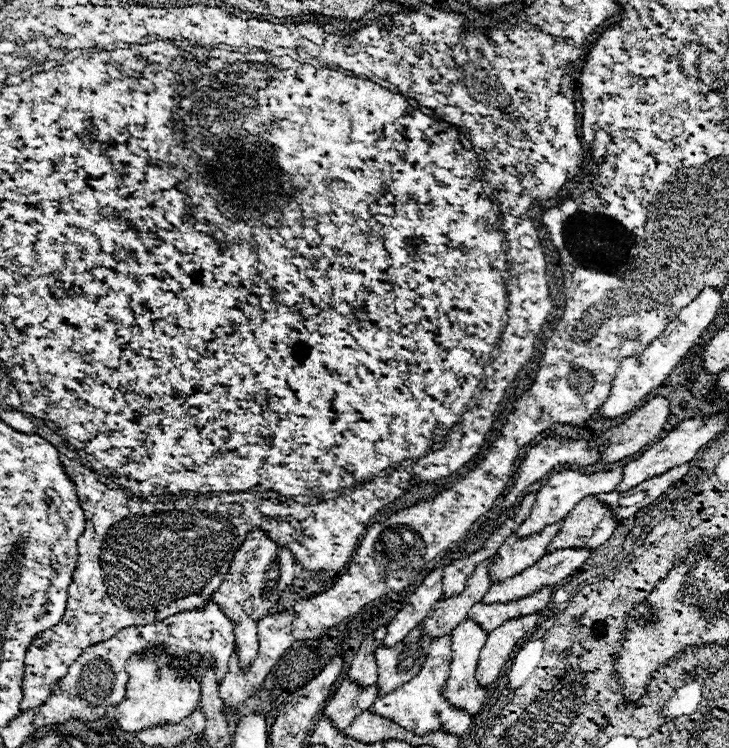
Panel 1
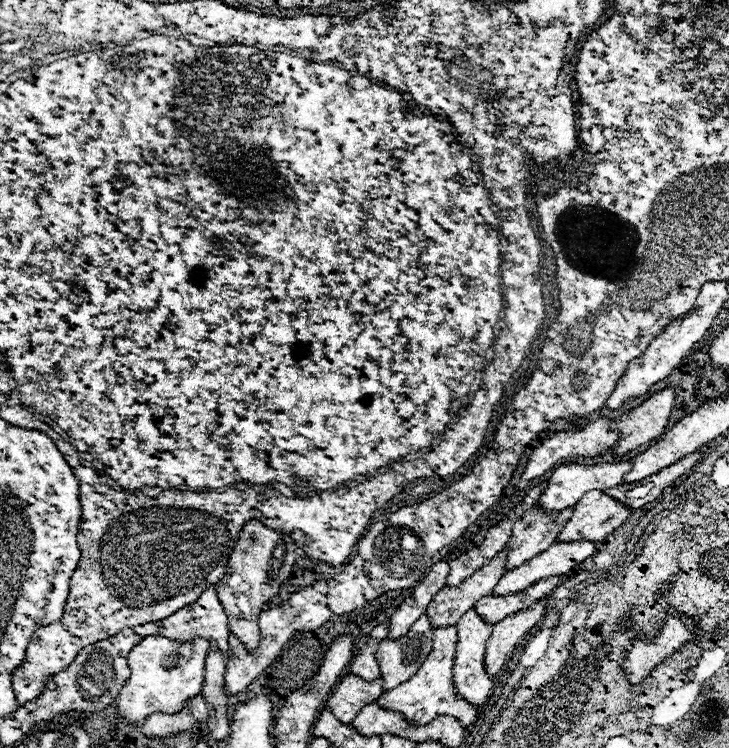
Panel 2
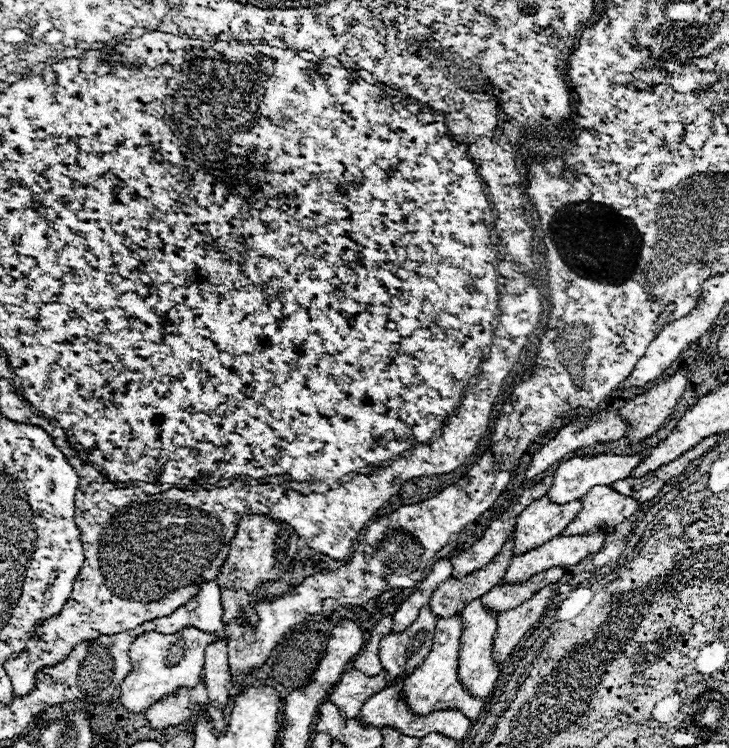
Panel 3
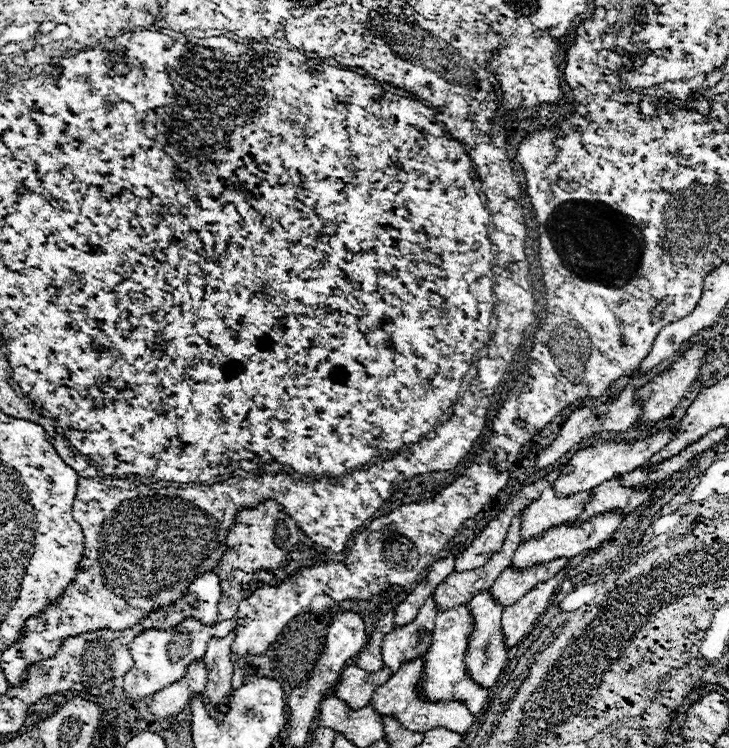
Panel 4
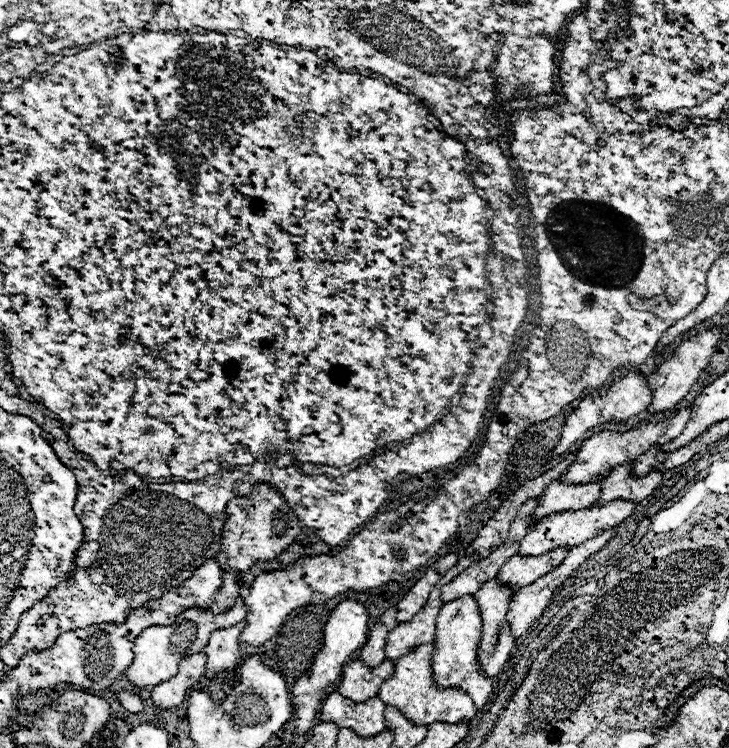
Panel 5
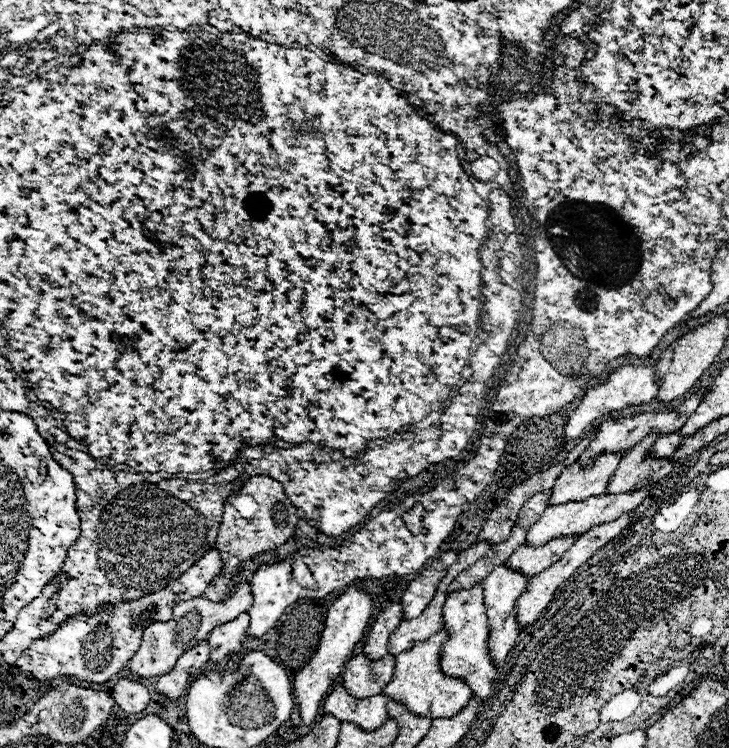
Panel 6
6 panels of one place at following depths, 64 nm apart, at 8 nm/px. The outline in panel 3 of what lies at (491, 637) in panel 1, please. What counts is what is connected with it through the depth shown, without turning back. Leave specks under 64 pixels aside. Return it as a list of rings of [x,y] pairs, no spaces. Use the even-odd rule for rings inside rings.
[[[550,584],[550,588],[540,588],[530,600],[498,616],[498,632],[494,636],[494,658],[496,660],[500,662],[506,660],[510,652],[526,636],[526,632],[540,620],[542,612],[546,610],[550,602],[552,592],[554,592],[554,584]]]

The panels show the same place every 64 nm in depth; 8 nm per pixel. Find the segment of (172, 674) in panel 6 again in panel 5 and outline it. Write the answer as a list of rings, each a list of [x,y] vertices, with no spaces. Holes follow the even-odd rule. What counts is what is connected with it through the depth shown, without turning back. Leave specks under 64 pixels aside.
[[[204,650],[194,654],[194,656],[184,656],[182,662],[178,664],[178,674],[172,676],[170,680],[164,680],[152,690],[152,700],[160,704],[162,708],[178,706],[184,702],[186,694],[198,686],[200,676],[204,676],[206,670],[206,654]]]

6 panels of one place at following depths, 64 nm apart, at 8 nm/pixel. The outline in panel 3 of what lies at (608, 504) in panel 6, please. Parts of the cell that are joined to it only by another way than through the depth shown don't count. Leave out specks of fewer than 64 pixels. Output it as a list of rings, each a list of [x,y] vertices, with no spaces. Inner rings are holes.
[[[598,530],[594,534],[582,534],[582,536],[564,536],[558,534],[554,540],[548,540],[548,544],[542,544],[538,548],[532,548],[530,552],[524,552],[522,556],[514,556],[510,568],[506,570],[504,580],[516,582],[516,580],[528,580],[530,576],[544,572],[552,566],[572,566],[578,564],[588,554],[596,554],[602,548],[602,542],[606,540],[610,532]]]

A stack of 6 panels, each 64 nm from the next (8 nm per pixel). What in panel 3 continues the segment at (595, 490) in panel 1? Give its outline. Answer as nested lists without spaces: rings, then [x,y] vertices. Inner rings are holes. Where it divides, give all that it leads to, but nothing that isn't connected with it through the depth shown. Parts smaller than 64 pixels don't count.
[[[604,452],[596,456],[574,456],[568,462],[562,462],[558,470],[554,472],[554,482],[552,488],[548,490],[552,502],[566,504],[570,500],[582,498],[592,486],[602,486],[602,484],[614,484],[616,480],[624,480],[630,476],[630,472],[642,462],[642,454],[614,454],[614,452]],[[554,492],[554,494],[552,494]]]

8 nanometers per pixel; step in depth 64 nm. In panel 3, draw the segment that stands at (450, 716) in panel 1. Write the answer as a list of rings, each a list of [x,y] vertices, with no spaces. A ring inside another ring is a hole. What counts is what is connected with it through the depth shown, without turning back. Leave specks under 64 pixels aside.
[[[460,614],[450,616],[450,618],[438,618],[436,620],[436,630],[434,630],[434,644],[426,660],[416,668],[416,672],[404,682],[404,692],[408,698],[408,704],[414,712],[428,714],[432,710],[442,710],[442,708],[458,708],[462,710],[470,720],[474,720],[480,710],[484,700],[474,698],[458,680],[458,652],[460,652],[460,638],[462,638],[462,620]]]

